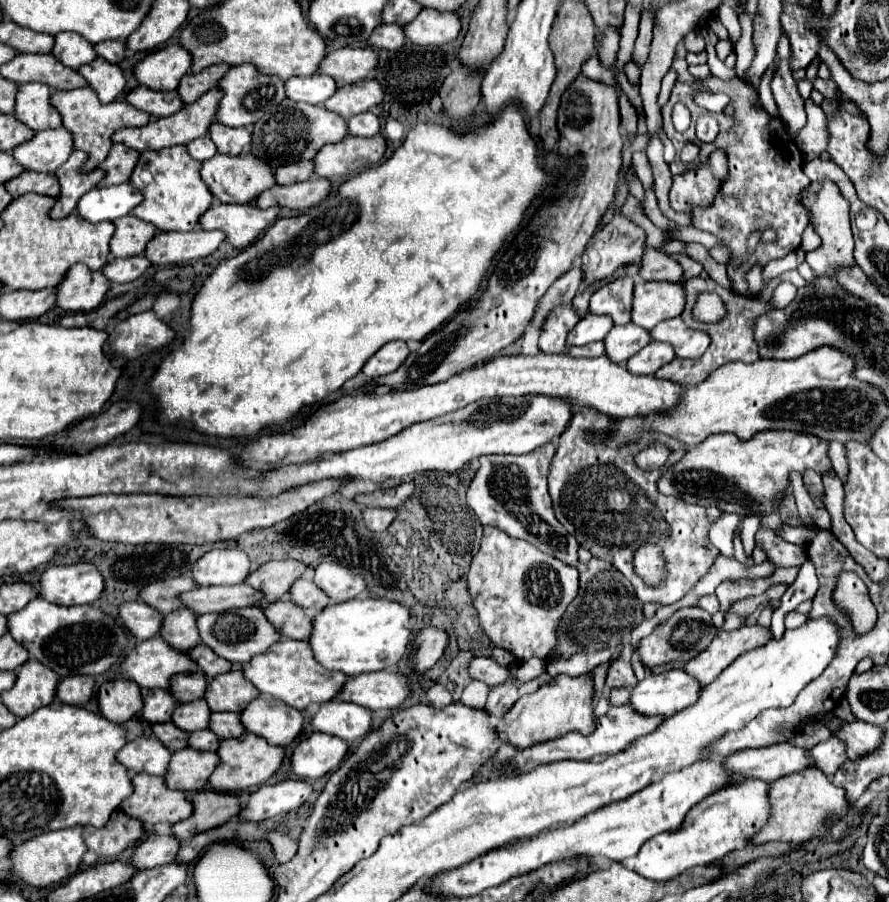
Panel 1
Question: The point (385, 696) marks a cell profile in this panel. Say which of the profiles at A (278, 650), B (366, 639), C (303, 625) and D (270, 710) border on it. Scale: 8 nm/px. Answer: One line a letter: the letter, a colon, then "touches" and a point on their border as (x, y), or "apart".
A: touches (342, 686)
B: touches (371, 671)
C: apart
D: apart

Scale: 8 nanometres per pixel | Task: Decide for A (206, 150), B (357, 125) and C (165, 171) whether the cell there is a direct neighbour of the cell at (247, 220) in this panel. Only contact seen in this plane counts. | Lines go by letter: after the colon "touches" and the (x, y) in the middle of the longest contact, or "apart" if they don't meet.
A: apart
B: apart
C: touches (202, 213)

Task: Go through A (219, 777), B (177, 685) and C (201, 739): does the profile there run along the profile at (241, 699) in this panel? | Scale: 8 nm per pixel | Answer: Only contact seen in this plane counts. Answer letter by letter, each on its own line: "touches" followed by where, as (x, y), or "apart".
A: apart
B: touches (205, 688)
C: apart

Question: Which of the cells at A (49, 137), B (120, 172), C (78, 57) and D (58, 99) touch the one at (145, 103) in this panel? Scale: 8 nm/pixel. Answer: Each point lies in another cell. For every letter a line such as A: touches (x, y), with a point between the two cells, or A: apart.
A: apart
B: apart
C: apart
D: touches (137, 108)

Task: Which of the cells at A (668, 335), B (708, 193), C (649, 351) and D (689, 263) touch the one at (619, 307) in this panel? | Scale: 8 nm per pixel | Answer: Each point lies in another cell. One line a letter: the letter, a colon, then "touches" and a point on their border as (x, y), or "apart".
A: apart
B: apart
C: apart
D: apart

